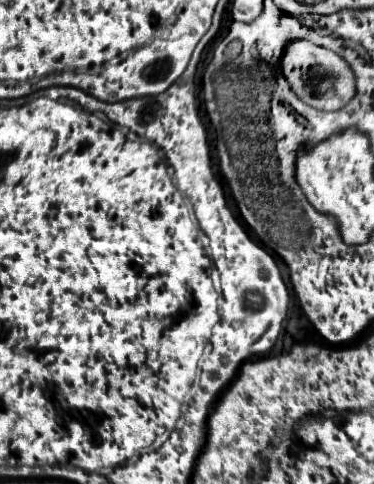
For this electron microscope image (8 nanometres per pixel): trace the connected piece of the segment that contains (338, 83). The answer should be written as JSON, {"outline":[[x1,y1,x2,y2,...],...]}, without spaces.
{"outline":[[294,39,294,45,286,45,286,49,282,51,280,67,294,95,314,109,338,111,356,93,356,75,350,65,342,61,342,57,338,57,336,53,316,47,306,39]]}

